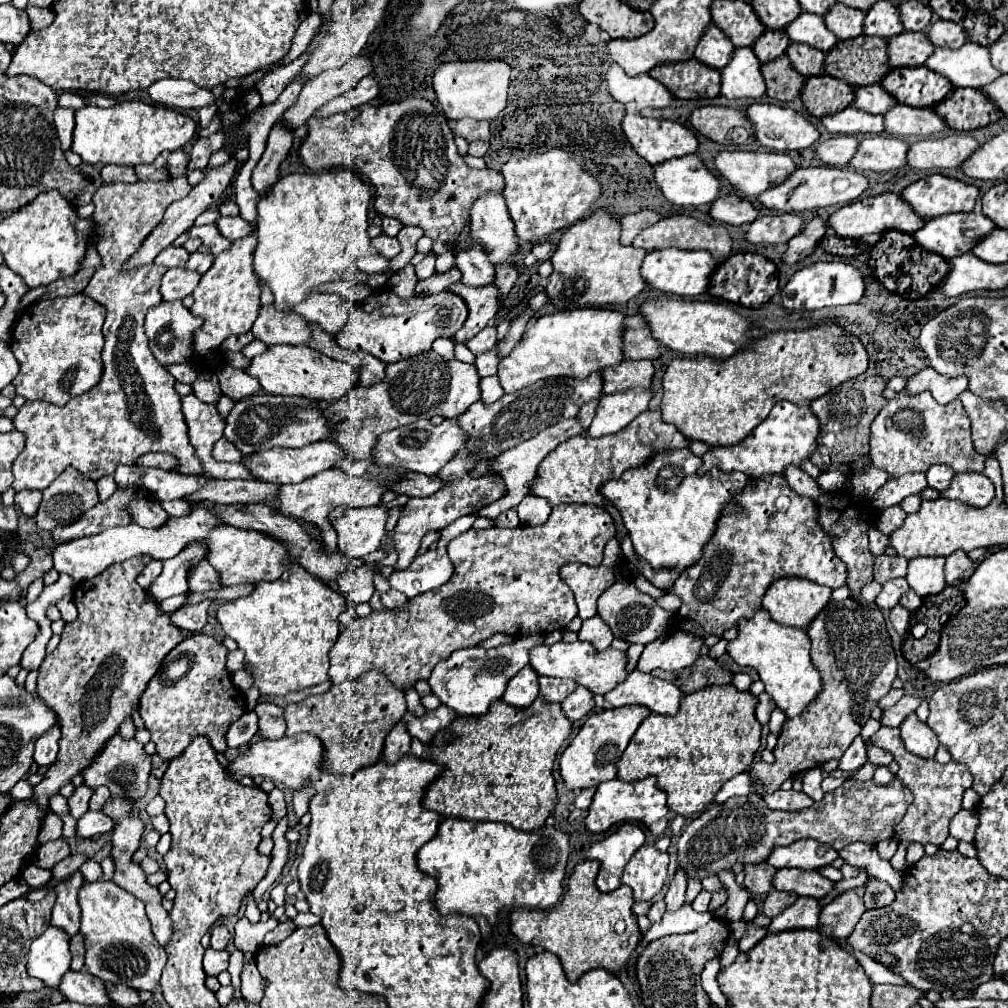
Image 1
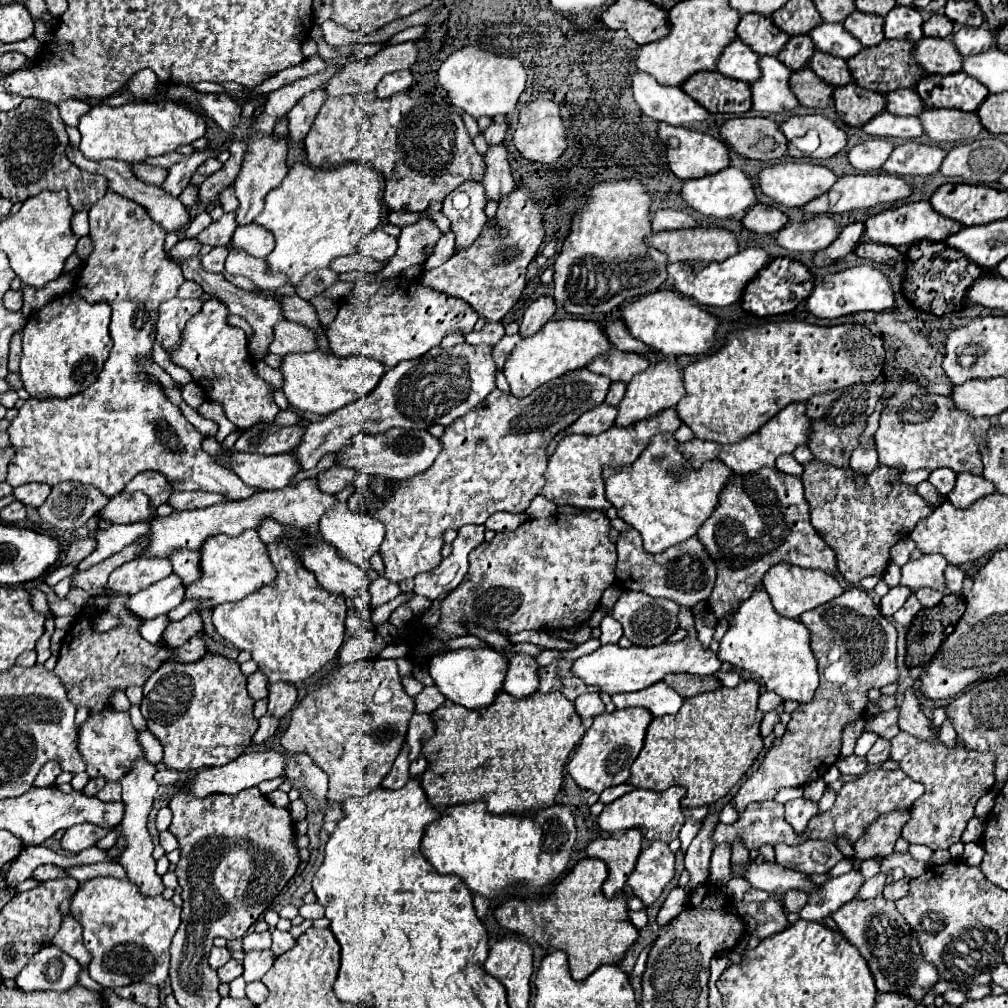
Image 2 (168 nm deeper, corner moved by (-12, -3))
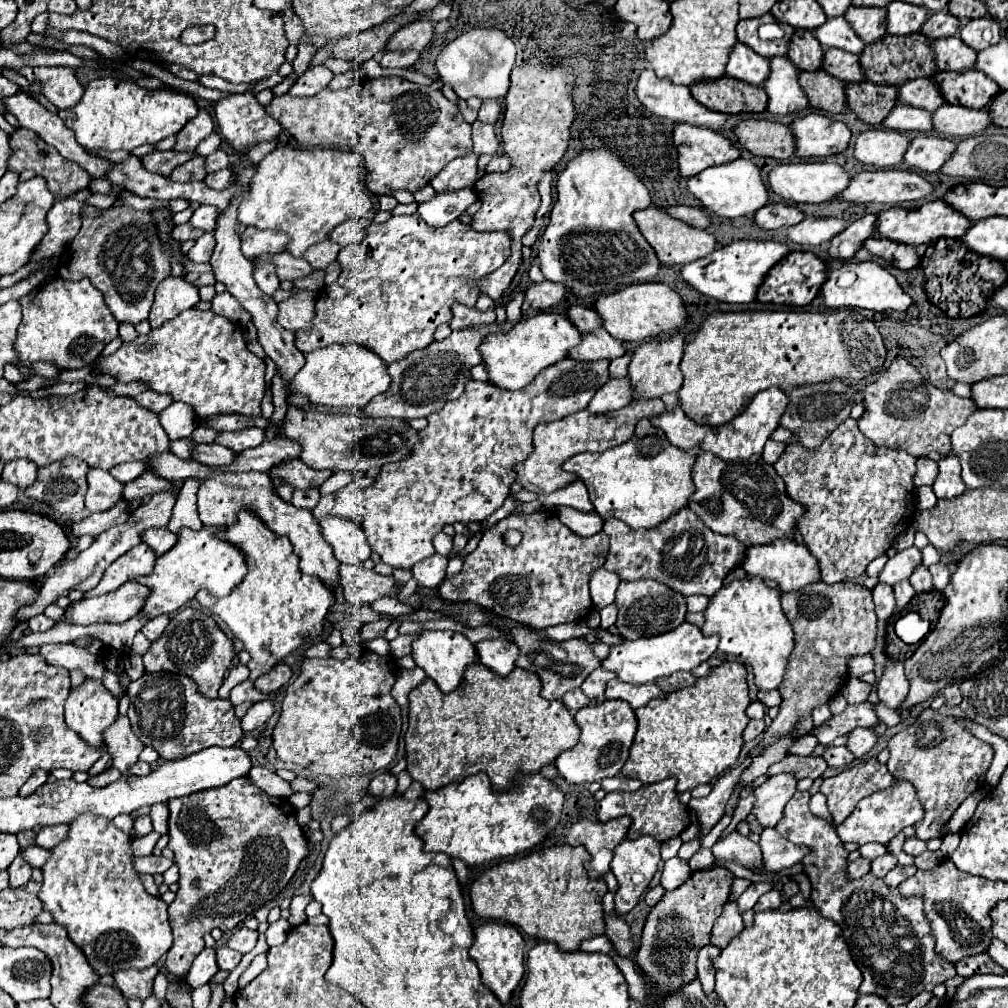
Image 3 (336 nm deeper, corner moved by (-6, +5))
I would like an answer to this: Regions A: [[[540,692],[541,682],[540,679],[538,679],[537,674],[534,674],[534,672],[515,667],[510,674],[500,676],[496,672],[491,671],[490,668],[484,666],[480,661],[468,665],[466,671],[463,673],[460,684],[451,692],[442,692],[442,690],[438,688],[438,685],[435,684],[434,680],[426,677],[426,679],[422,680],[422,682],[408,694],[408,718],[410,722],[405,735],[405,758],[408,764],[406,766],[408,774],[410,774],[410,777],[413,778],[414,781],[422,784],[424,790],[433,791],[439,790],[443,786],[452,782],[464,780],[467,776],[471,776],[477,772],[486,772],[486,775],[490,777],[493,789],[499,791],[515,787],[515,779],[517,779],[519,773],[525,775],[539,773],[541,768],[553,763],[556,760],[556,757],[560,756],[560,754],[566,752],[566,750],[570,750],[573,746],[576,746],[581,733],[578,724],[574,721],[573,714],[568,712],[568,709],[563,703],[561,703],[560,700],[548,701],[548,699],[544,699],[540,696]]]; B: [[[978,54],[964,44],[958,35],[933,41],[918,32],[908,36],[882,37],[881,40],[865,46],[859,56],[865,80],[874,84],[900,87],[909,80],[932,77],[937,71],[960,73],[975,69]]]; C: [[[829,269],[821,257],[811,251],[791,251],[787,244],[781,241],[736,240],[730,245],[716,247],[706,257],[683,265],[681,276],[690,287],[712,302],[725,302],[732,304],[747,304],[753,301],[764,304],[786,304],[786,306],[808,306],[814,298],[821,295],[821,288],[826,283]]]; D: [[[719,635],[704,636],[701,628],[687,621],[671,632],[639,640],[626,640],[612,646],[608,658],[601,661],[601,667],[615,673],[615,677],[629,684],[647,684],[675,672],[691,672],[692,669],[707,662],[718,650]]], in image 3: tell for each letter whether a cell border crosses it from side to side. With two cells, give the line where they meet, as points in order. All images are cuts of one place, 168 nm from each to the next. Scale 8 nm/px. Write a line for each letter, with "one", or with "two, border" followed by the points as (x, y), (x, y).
A: one
B: two, border (933, 41), (931, 45), (937, 70)
C: two, border (791, 251), (768, 273), (756, 293), (757, 300)
D: one

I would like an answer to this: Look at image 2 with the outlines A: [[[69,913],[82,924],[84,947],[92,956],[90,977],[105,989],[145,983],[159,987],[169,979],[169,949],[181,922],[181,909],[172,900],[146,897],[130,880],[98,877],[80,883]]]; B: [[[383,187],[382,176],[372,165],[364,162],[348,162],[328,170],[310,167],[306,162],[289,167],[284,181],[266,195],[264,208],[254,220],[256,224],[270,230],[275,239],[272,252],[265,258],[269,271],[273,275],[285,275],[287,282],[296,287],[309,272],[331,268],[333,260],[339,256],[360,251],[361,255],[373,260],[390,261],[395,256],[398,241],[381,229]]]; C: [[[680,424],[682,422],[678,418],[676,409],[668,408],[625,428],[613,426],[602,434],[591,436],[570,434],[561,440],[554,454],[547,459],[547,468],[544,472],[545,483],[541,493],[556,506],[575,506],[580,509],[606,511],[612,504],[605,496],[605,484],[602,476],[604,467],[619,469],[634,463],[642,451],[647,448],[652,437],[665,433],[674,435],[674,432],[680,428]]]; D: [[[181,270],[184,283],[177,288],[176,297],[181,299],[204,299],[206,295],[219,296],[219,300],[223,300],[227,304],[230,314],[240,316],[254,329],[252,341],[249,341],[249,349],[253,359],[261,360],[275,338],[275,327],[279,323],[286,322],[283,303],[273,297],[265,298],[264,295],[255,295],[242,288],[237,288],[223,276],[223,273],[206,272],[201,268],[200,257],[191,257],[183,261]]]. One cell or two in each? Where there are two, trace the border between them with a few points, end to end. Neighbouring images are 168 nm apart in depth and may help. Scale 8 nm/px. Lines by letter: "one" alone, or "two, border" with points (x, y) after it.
A: one
B: two, border (380, 226), (377, 226), (358, 243), (357, 248), (359, 250)
C: one
D: two, border (184, 279), (196, 279), (202, 285), (205, 295)

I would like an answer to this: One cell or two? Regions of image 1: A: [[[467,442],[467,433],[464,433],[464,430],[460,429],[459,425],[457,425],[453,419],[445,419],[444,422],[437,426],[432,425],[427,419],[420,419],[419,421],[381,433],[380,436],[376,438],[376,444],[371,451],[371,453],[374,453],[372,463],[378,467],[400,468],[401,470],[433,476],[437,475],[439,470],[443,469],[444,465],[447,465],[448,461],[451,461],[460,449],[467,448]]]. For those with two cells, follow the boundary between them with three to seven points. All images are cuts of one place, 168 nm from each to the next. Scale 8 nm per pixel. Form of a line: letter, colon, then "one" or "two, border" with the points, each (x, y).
A: one

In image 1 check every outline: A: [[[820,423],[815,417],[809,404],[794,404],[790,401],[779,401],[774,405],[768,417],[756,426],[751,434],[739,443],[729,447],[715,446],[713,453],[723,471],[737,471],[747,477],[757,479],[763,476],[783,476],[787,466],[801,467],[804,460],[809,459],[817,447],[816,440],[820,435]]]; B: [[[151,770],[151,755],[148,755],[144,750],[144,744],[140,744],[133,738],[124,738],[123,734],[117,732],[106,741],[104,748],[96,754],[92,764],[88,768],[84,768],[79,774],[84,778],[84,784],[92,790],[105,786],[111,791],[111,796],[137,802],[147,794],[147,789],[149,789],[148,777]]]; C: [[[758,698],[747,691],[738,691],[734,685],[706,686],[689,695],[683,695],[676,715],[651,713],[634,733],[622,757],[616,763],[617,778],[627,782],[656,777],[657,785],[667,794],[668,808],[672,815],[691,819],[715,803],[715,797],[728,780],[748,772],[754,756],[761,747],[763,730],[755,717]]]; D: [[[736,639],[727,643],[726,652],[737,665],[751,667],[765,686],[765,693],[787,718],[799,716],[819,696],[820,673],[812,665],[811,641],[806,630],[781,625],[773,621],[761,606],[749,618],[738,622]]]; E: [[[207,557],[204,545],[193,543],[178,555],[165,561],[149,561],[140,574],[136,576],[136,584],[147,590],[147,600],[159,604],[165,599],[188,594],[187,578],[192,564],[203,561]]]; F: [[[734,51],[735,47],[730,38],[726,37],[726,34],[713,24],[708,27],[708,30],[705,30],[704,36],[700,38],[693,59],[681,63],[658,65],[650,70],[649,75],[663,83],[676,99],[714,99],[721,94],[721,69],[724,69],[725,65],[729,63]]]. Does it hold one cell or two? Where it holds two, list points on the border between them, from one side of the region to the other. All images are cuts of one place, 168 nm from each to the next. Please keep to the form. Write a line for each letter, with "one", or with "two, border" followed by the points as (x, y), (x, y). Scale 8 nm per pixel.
A: one
B: one
C: one
D: one
E: two, border (161, 562), (161, 571), (147, 587), (147, 590)
F: two, border (694, 58), (707, 65), (720, 71)

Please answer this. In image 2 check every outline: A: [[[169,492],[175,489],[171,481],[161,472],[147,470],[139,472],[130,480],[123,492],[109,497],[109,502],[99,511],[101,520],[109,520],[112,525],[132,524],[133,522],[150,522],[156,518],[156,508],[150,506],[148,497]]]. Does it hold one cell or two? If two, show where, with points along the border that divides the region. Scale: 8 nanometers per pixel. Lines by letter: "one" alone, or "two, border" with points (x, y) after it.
A: two, border (123, 492), (138, 490), (143, 491), (148, 496)

